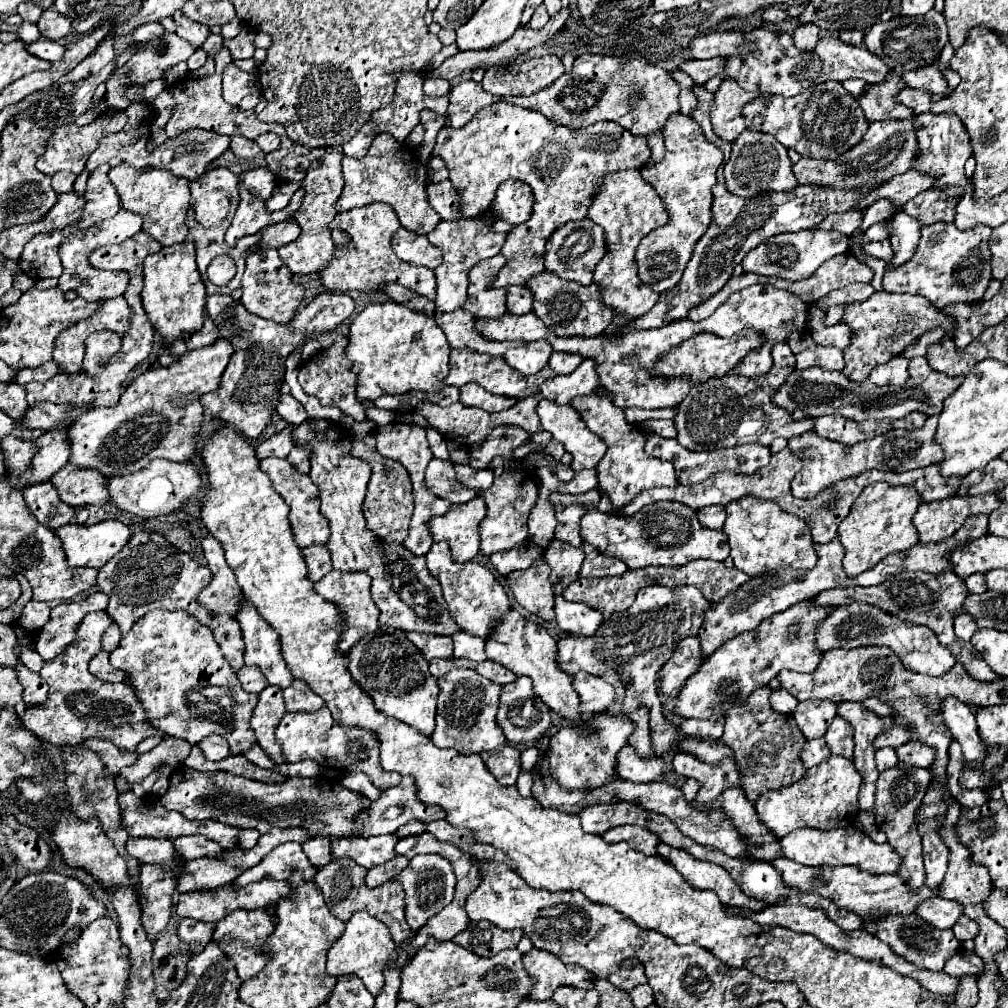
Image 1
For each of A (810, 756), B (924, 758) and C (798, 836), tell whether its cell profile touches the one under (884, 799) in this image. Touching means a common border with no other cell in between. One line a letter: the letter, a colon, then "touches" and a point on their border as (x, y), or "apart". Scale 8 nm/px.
A: apart
B: touches (914, 766)
C: touches (897, 853)

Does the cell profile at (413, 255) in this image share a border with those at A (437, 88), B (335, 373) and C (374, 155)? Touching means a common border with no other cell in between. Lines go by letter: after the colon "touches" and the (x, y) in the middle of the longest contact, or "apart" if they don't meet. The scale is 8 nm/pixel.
A: apart
B: apart
C: touches (413, 231)

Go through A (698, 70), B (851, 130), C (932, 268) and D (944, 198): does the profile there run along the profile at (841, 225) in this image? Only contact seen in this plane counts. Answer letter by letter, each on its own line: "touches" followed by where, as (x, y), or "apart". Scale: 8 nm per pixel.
A: apart
B: apart
C: apart
D: apart

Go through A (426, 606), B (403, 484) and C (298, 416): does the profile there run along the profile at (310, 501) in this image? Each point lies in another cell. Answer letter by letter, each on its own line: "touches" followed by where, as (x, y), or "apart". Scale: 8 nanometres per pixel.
A: touches (319, 507)
B: apart
C: apart

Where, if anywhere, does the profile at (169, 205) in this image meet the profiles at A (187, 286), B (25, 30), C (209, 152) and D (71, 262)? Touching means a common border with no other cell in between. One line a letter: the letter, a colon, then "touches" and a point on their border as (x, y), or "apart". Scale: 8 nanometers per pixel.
A: touches (173, 244)
B: apart
C: touches (172, 172)
D: touches (134, 212)

